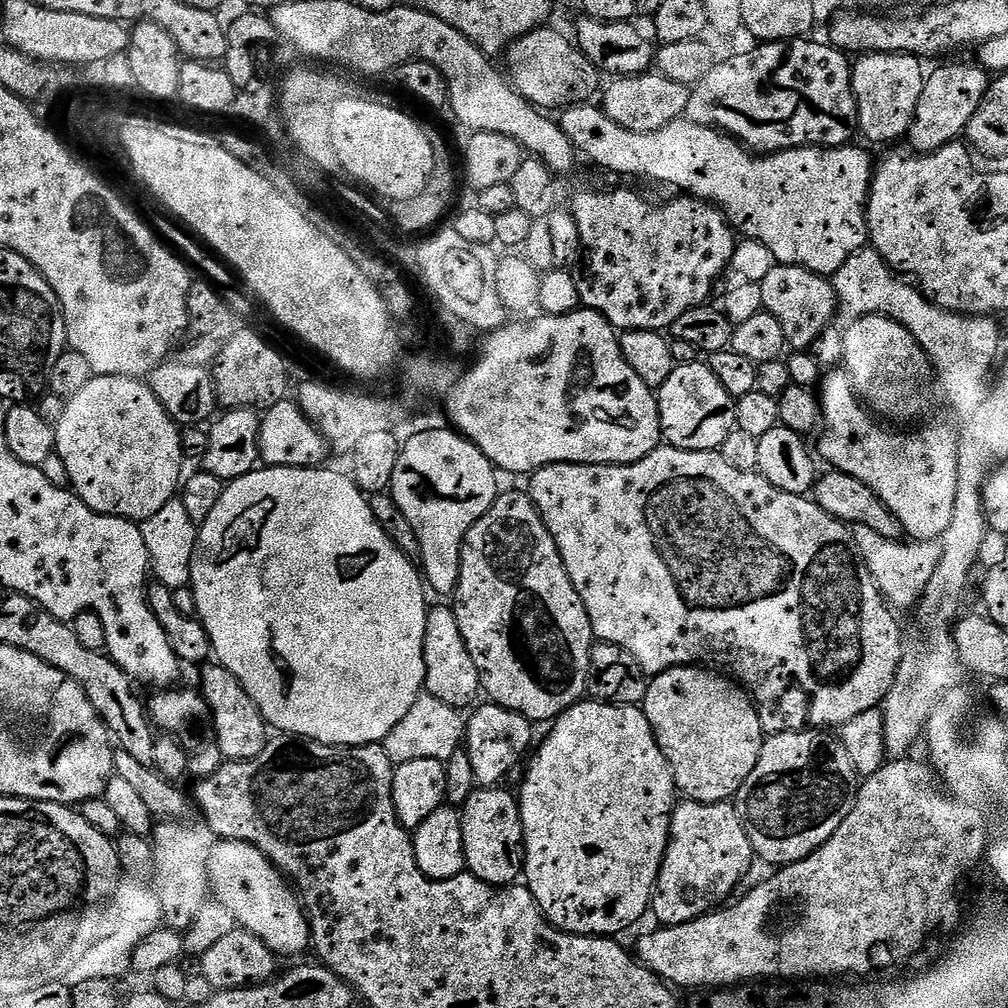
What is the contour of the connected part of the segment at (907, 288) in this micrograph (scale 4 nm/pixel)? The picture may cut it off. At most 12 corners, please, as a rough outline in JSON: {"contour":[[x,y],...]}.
{"contour":[[871,246],[831,277],[839,319],[900,323],[971,417],[1000,352],[992,316],[948,312]]}

